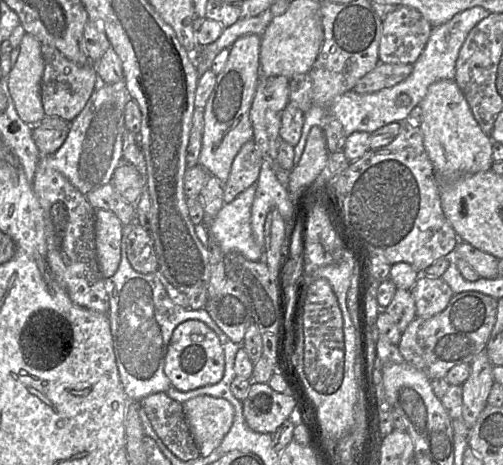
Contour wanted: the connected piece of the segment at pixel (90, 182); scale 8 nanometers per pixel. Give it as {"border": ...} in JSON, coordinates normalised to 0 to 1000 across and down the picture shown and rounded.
{"border":[[[247,172],[227,181],[199,178],[159,245],[139,265],[135,292],[95,351],[147,402],[171,419],[221,391],[229,363],[243,348],[247,234],[262,213]]]}

